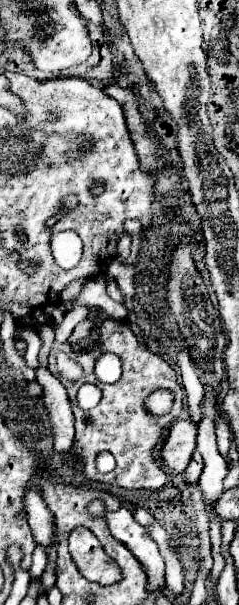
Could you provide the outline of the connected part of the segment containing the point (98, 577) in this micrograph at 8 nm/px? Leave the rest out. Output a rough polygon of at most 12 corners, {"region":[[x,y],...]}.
{"region":[[85,527],[69,535],[79,573],[99,585],[119,583],[119,565]]}

